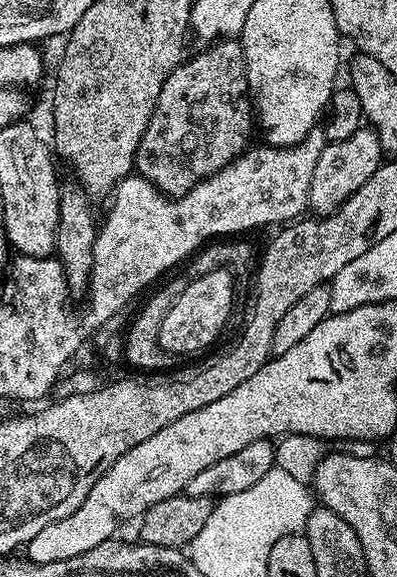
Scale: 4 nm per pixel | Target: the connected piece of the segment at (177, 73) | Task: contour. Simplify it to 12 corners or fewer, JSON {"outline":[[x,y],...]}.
{"outline":[[206,45],[167,76],[136,173],[180,196],[245,153],[245,53]]}

